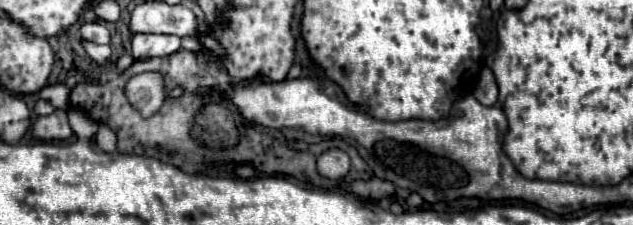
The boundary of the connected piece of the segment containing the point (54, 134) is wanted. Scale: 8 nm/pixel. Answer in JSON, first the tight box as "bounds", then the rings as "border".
{"bounds":[32,110,72,140],"border":[[[54,110],[48,116],[40,116],[34,126],[32,126],[32,134],[38,140],[68,140],[72,136],[72,128],[68,124],[68,112],[66,110]]]}

